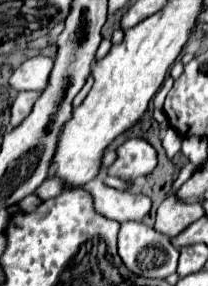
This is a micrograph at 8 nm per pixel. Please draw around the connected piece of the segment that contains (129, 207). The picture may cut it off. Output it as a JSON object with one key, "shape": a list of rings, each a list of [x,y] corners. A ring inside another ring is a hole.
{"shape":[[[99,177],[83,185],[93,195],[95,209],[119,223],[125,221],[141,221],[149,209],[151,209],[151,199],[143,193],[131,193],[131,191],[119,191],[109,185],[105,185]]]}

